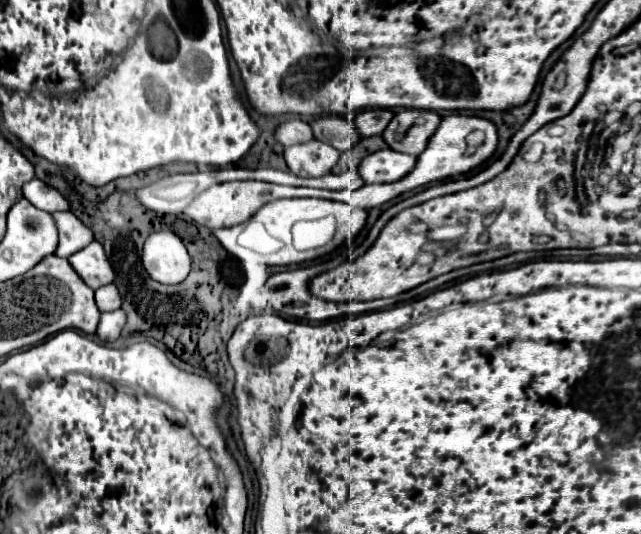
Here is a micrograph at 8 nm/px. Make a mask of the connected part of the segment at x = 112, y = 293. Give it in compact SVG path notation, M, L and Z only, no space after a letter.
M108 284L108 286L102 286L96 290L96 304L100 308L100 312L112 312L112 310L118 310L120 304L122 304L122 298L116 290L114 284Z

